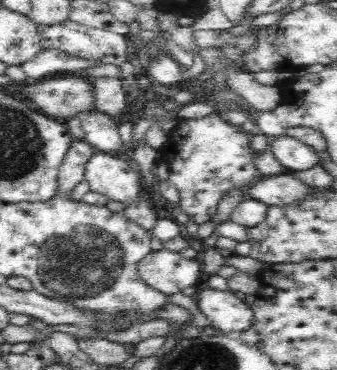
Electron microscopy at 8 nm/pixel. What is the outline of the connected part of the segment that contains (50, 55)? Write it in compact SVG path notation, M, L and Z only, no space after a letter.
M45 48L21 66L27 74L27 78L35 78L35 81L39 81L39 78L47 78L47 76L57 74L57 72L74 74L87 67L97 66L97 62L89 62L82 58L71 58L60 50Z

